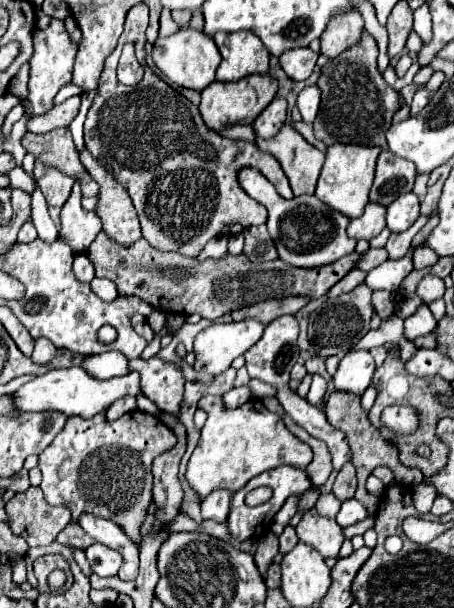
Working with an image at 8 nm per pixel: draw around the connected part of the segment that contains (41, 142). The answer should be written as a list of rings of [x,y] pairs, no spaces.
[[[58,128],[48,134],[26,134],[22,138],[22,146],[32,152],[44,164],[60,168],[64,174],[82,180],[82,194],[84,196],[98,196],[98,184],[90,174],[84,170],[82,162],[78,160],[76,146],[72,142],[72,134],[68,128]]]

